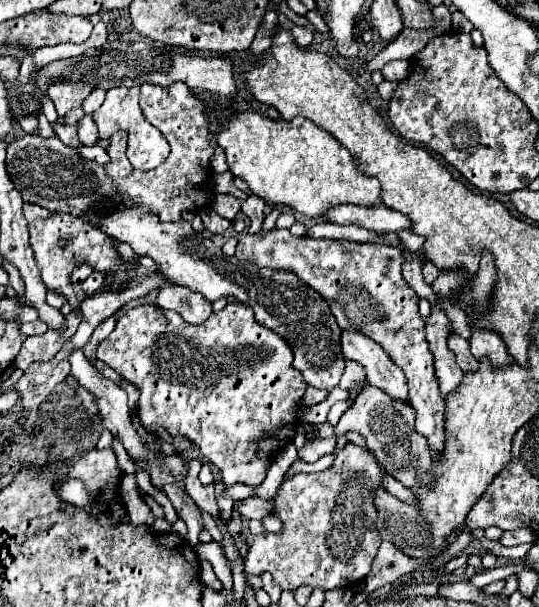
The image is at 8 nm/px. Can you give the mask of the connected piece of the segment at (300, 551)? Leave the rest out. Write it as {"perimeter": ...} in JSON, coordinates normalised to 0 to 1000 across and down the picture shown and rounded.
{"perimeter":[[[644,730],[610,773],[599,779],[558,779],[532,789],[510,819],[514,852],[525,858],[521,878],[484,878],[473,881],[455,924],[455,954],[469,947],[488,947],[492,941],[506,947],[506,957],[532,974],[547,974],[558,964],[596,967],[603,974],[640,970],[666,964],[688,941],[688,928],[707,898],[707,881],[696,868],[699,839],[692,832],[692,809],[707,796],[707,773],[699,756],[666,733]]]}

